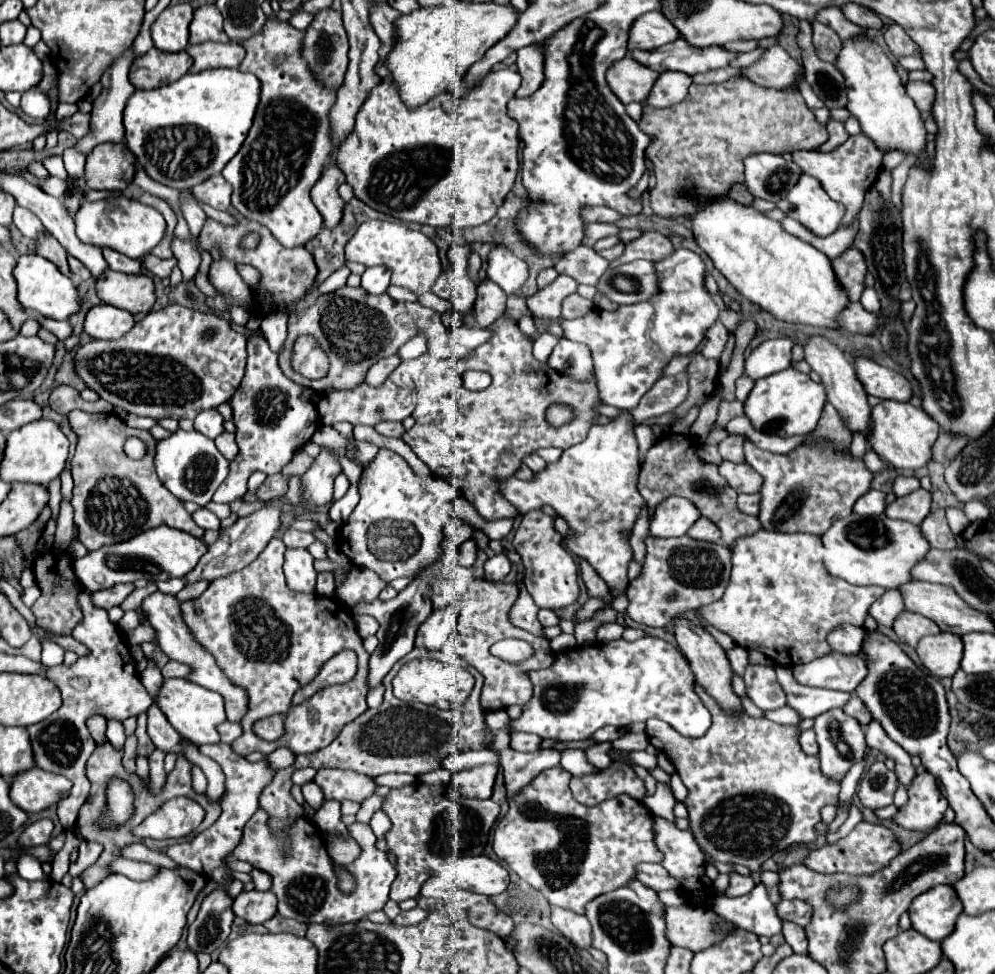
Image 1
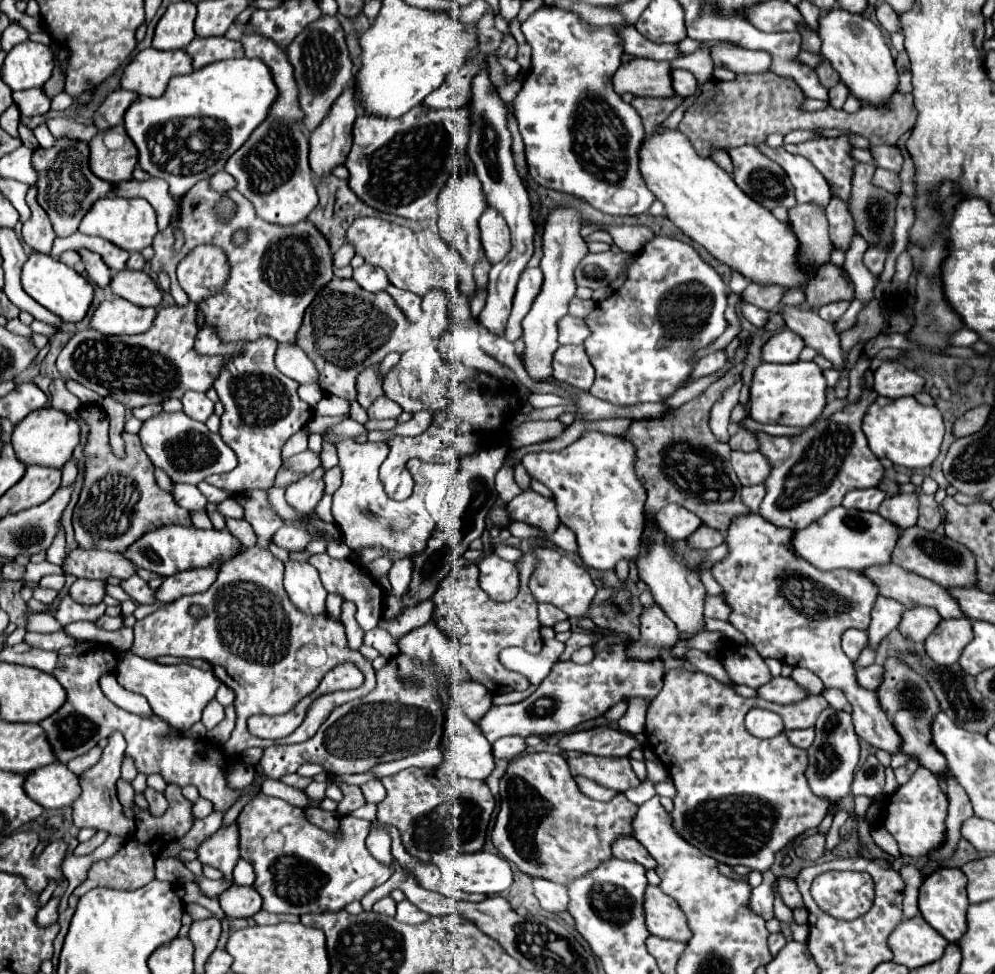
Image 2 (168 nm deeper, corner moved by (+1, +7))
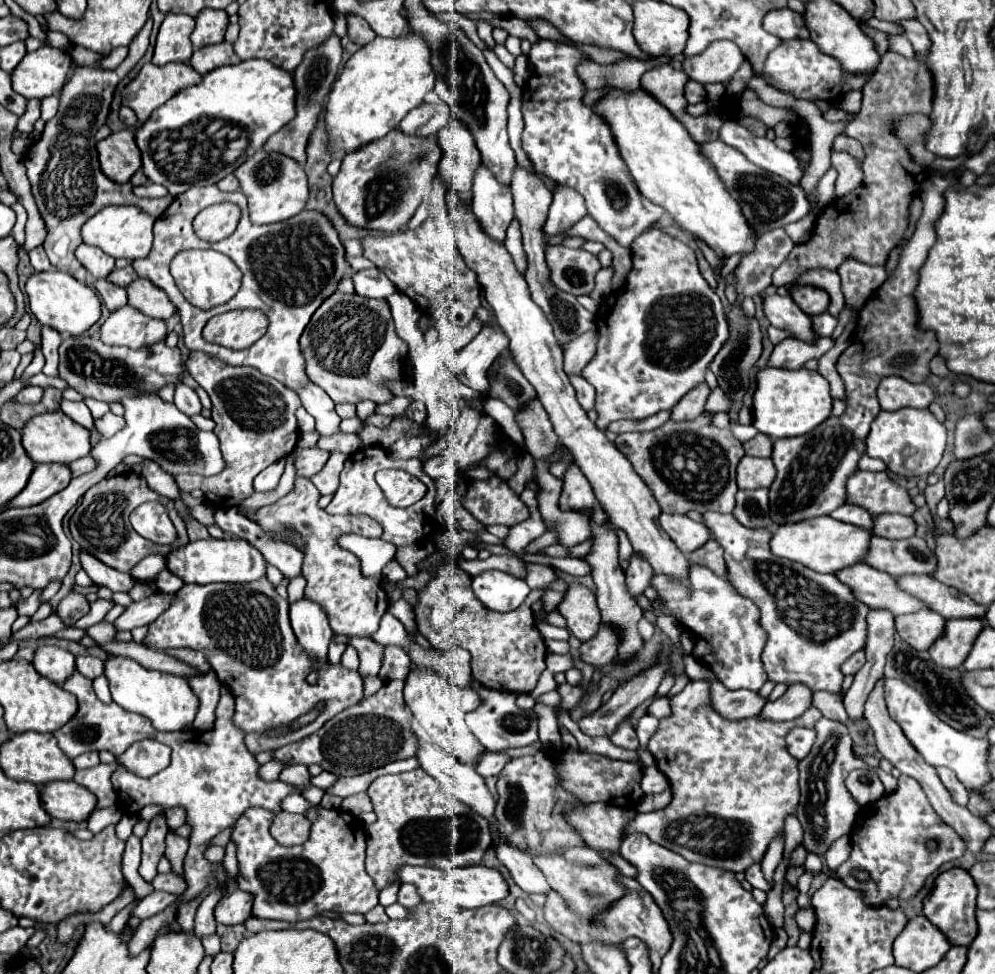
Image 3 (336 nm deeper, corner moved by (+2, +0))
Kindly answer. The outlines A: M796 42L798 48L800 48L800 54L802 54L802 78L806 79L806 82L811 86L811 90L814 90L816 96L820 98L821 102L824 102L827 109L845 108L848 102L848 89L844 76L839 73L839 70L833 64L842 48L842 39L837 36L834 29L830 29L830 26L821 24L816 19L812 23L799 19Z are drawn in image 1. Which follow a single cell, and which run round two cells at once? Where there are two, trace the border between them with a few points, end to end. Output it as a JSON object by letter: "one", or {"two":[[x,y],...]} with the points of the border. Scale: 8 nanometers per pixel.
{"A":{"two":[[811,23],[812,45],[815,52],[822,59],[832,63]]}}

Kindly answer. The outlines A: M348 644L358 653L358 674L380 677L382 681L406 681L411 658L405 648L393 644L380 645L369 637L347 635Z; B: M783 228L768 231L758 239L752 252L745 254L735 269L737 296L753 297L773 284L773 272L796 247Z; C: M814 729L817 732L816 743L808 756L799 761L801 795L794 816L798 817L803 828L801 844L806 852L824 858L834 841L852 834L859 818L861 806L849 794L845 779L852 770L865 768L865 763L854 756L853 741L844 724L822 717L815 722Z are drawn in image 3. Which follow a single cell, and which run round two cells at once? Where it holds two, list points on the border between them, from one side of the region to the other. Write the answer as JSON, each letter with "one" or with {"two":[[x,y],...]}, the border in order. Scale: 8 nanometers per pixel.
{"A":{"two":[[383,645],[381,661],[377,676]]},"B":"one","C":"one"}

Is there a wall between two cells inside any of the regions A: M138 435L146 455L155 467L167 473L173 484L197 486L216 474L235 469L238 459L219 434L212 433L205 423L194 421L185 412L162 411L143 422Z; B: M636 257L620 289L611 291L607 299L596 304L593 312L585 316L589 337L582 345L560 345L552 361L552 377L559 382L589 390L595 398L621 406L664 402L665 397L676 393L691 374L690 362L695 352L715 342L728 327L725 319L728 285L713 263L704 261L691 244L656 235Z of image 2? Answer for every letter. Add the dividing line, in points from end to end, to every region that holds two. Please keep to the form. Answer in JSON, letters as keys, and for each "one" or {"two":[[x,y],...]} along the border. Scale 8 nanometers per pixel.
{"A":"one","B":{"two":[[583,344],[584,351],[594,368],[594,378],[589,389]]}}

